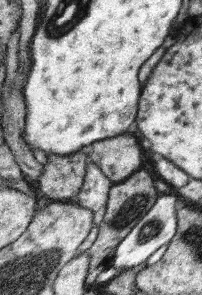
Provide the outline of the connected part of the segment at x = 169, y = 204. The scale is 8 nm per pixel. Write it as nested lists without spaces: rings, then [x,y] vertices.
[[[165,193],[159,194],[154,205],[147,211],[144,217],[125,235],[125,238],[116,246],[111,265],[117,270],[133,269],[135,266],[145,264],[156,250],[162,246],[168,246],[177,230],[177,197]]]

